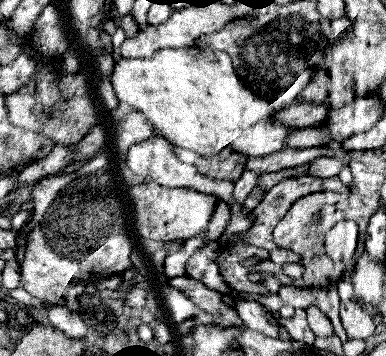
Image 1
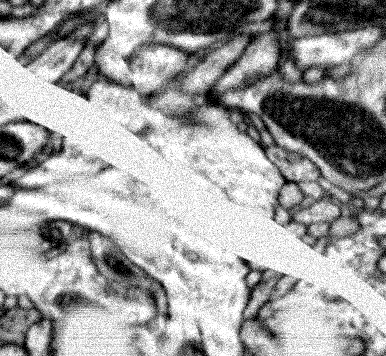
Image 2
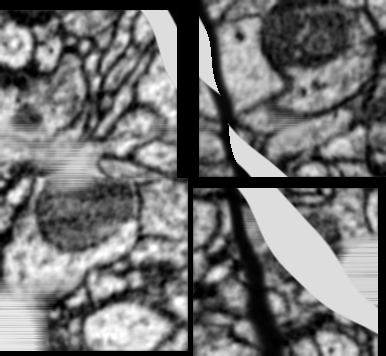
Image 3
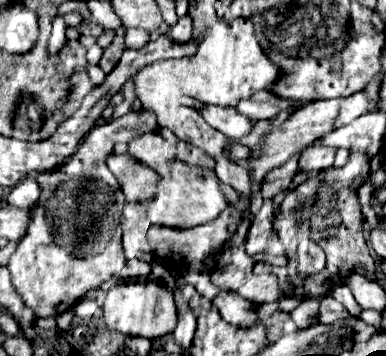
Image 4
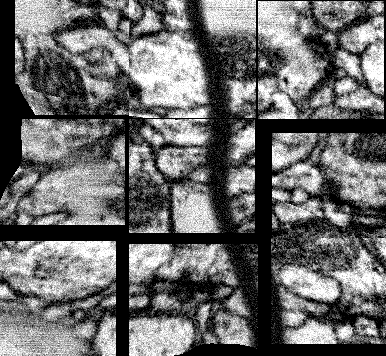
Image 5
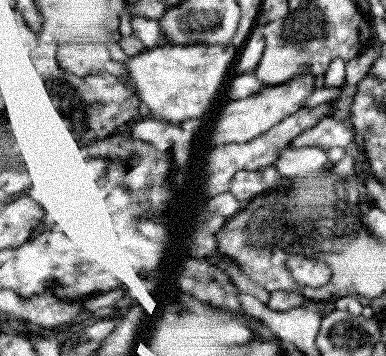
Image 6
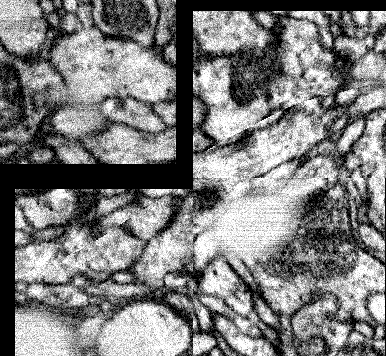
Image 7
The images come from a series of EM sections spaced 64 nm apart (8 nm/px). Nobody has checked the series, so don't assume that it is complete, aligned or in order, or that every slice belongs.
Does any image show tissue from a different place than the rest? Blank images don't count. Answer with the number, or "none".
2

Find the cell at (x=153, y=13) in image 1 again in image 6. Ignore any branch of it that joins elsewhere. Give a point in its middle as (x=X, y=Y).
(x=203, y=18)

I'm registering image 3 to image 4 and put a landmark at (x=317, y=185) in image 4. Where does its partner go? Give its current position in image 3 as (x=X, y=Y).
(x=308, y=208)

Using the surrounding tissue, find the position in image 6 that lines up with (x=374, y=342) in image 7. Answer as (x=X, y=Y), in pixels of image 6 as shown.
(x=361, y=318)

